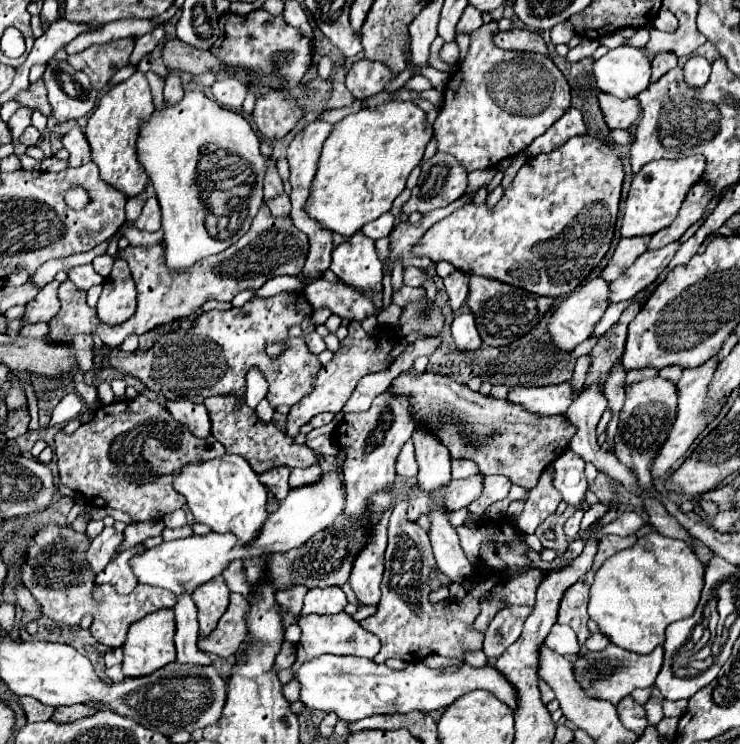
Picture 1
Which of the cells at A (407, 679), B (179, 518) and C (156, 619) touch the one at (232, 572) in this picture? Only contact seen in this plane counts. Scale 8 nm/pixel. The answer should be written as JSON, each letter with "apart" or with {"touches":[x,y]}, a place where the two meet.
{"A":"apart","B":"apart","C":"apart"}

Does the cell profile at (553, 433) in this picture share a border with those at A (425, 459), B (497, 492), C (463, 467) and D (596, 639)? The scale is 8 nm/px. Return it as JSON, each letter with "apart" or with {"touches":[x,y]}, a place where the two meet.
{"A":{"touches":[437,439]},"B":{"touches":[502,475]},"C":{"touches":[468,459]},"D":"apart"}

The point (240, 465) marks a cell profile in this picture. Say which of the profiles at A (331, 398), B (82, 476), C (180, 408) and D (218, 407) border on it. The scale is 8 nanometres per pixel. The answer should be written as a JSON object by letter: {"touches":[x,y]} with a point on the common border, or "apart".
{"A":"apart","B":{"touches":[185,467]},"C":"apart","D":{"touches":[244,459]}}

